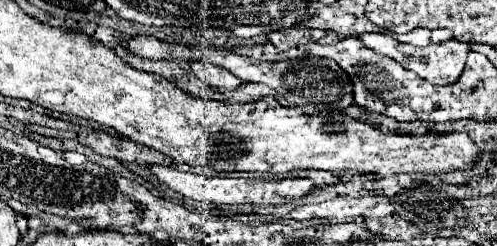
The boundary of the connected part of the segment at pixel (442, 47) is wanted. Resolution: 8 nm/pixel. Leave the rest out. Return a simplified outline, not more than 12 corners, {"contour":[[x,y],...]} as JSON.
{"contour":[[388,33],[356,35],[434,85],[460,77],[468,43],[412,47]]}

